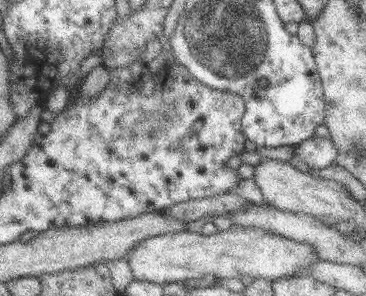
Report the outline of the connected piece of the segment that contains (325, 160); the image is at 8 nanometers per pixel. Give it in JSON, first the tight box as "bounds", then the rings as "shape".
{"bounds":[294,137,337,169],"shape":[[[310,137],[300,141],[294,148],[297,159],[311,169],[324,169],[335,162],[337,151],[329,138]]]}

